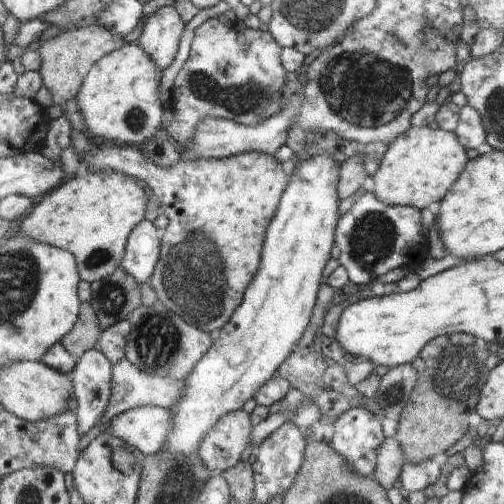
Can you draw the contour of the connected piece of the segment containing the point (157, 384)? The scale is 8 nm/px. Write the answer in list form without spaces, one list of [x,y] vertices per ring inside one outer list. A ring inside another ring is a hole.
[[[126,357],[122,358],[120,362],[116,362],[116,364],[112,365],[111,394],[110,400],[108,400],[108,406],[106,406],[106,410],[102,412],[100,422],[92,427],[90,432],[81,435],[80,450],[86,448],[86,444],[88,444],[92,438],[96,438],[98,434],[104,432],[104,429],[110,426],[111,420],[118,415],[122,415],[122,412],[148,405],[170,409],[178,400],[180,400],[180,398],[182,398],[184,388],[186,388],[186,379],[176,380],[175,378],[162,377],[142,372],[141,369],[136,368],[136,366],[134,366]]]

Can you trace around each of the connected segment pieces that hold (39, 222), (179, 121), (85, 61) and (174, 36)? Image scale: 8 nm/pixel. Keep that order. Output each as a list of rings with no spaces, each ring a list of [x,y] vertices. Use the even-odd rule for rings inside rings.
[[[102,171],[100,174],[90,173],[86,176],[72,178],[59,184],[45,195],[32,212],[22,218],[20,238],[30,238],[38,244],[49,244],[73,253],[78,263],[78,272],[83,281],[93,283],[109,276],[118,268],[124,258],[126,244],[130,233],[142,220],[146,212],[146,204],[151,193],[145,185],[131,176],[116,171]]]
[[[216,17],[204,21],[194,33],[189,57],[180,72],[174,76],[172,92],[178,101],[173,119],[163,129],[177,144],[188,146],[184,142],[192,140],[198,122],[202,122],[206,116],[216,116],[216,118],[226,118],[246,126],[256,126],[268,120],[270,116],[278,114],[284,104],[283,87],[290,84],[286,78],[287,70],[283,62],[280,62],[280,51],[281,47],[268,31],[246,28],[240,32],[234,27],[228,28]]]
[[[100,25],[68,28],[65,32],[42,42],[42,45],[37,48],[42,56],[42,66],[37,71],[41,73],[42,84],[52,94],[54,104],[64,104],[68,103],[70,99],[75,99],[78,92],[81,92],[82,84],[92,70],[93,64],[124,45],[122,36],[114,36],[110,30],[106,30],[104,26]]]
[[[164,6],[147,17],[146,24],[142,25],[142,32],[136,42],[150,55],[150,60],[154,61],[158,70],[166,70],[176,56],[184,27],[185,23],[176,8]]]

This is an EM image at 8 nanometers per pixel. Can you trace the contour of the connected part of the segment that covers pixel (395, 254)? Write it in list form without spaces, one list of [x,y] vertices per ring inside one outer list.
[[[370,191],[362,194],[352,204],[352,208],[342,216],[335,228],[335,242],[340,249],[339,265],[346,270],[349,280],[354,284],[368,284],[374,282],[382,274],[396,268],[405,268],[408,262],[416,260],[418,250],[422,246],[421,214],[417,208],[402,205],[382,204]]]

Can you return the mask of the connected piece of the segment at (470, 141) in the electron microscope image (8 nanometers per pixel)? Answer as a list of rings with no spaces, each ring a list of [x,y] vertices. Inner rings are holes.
[[[470,105],[463,106],[454,134],[465,149],[474,148],[479,151],[486,149],[486,130],[477,110]]]

